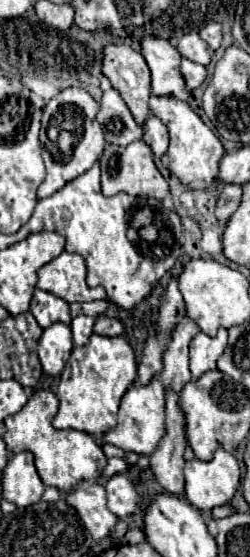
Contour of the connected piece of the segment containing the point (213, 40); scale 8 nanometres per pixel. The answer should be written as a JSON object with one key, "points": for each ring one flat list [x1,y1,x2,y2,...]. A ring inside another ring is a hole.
{"points":[[208,23,208,25,200,31,200,37,202,37,212,49,218,49,220,43,222,43,222,27,220,27,220,23]]}

